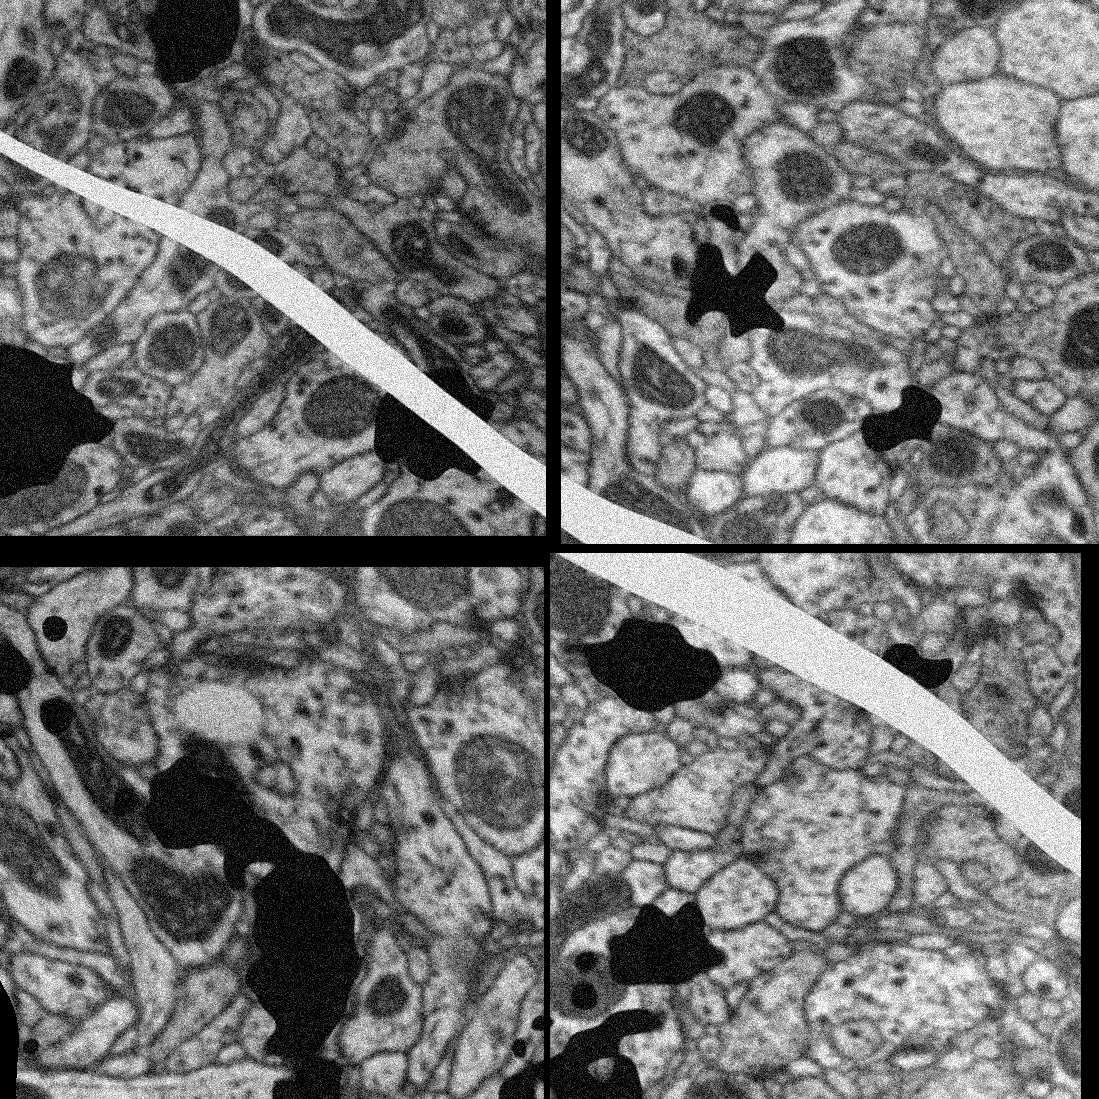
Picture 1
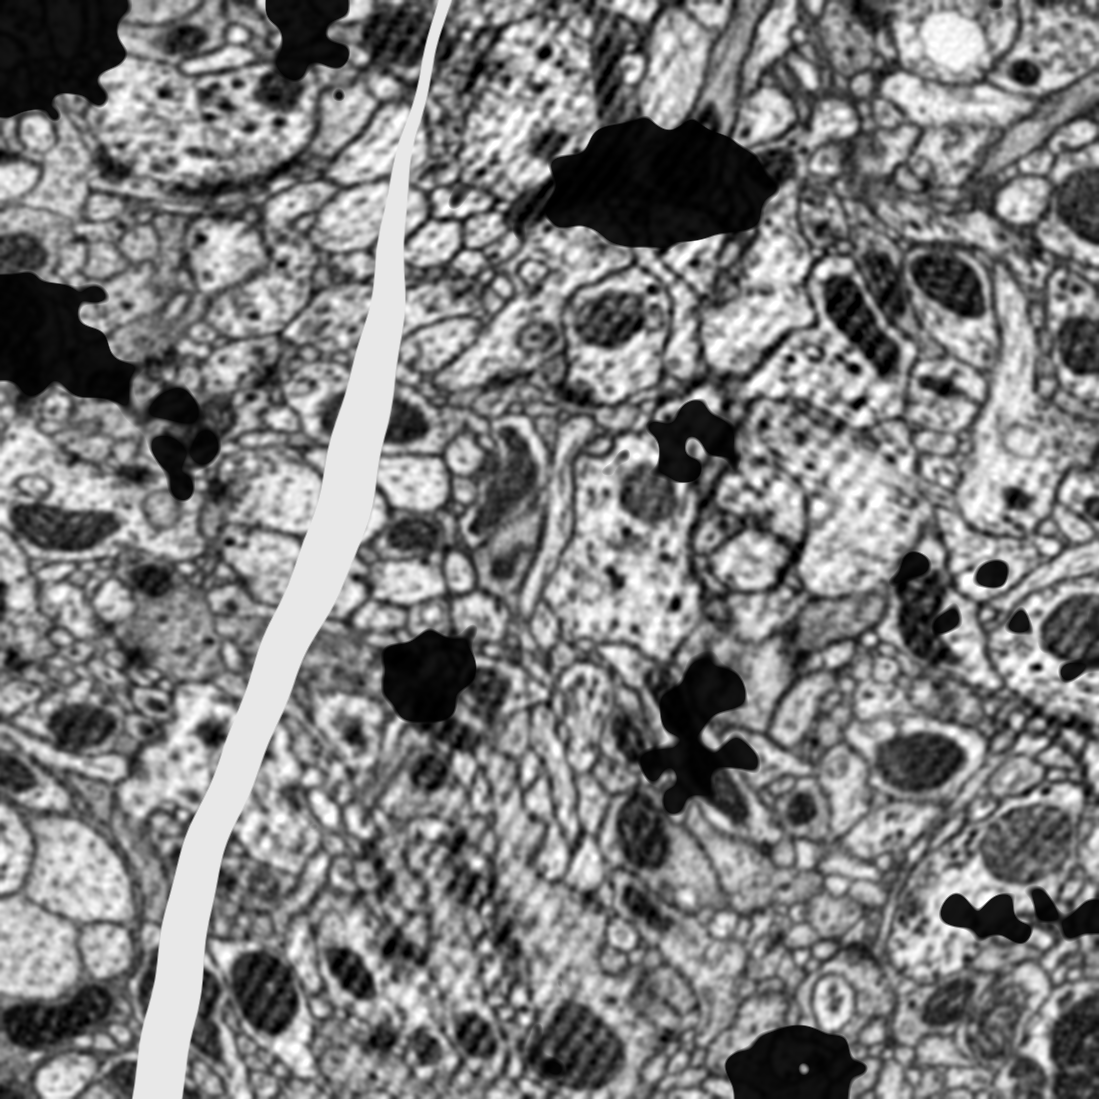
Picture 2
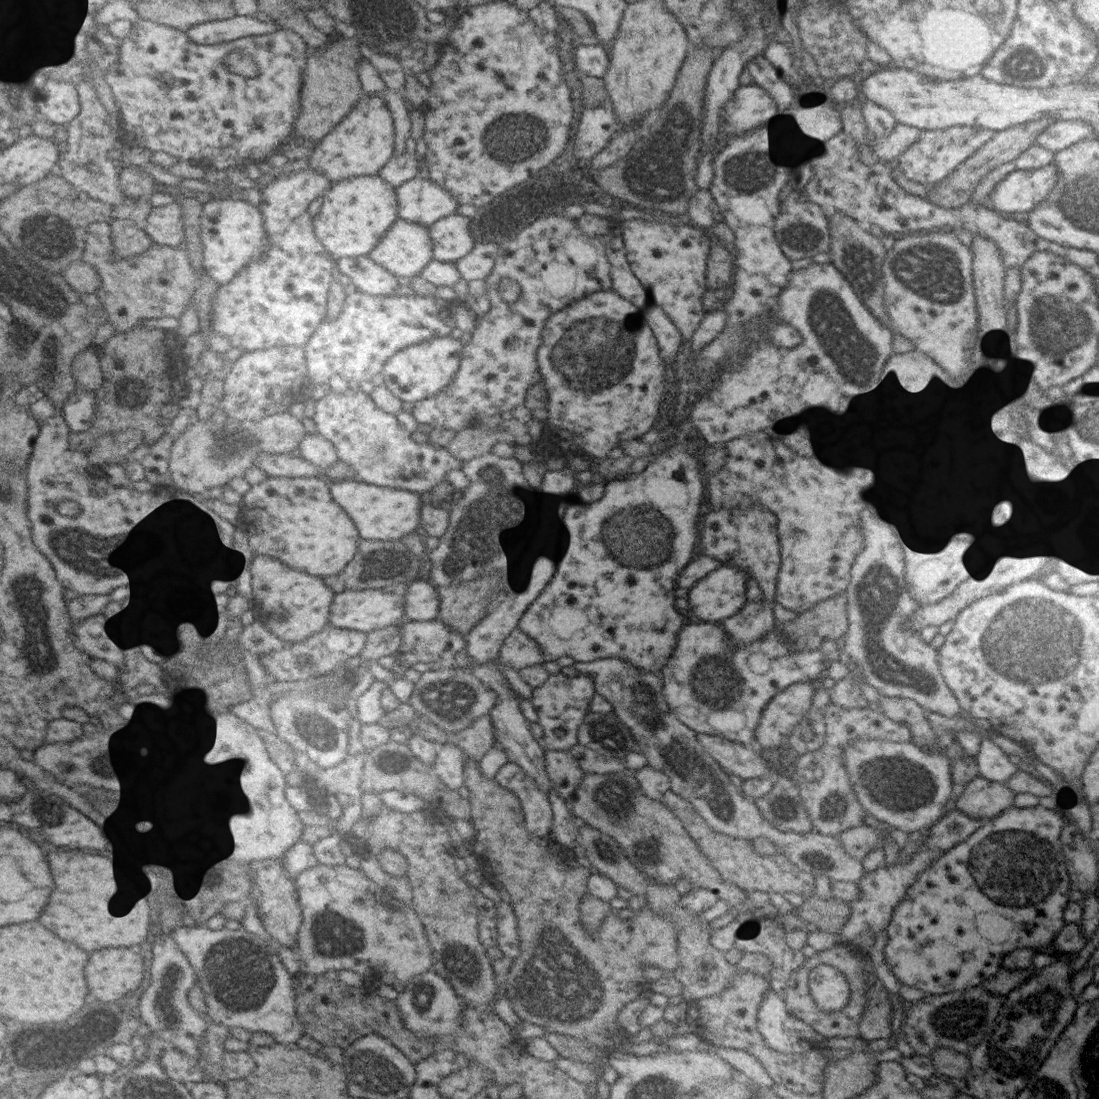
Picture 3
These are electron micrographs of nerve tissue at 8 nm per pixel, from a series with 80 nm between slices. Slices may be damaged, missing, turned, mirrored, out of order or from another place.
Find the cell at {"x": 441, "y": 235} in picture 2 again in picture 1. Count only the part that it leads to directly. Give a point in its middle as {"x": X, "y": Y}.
{"x": 685, "y": 868}

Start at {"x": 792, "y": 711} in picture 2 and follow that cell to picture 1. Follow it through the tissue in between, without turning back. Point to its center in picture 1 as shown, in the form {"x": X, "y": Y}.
{"x": 254, "y": 419}

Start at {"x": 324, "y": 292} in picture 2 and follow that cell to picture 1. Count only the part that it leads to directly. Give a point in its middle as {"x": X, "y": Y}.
{"x": 694, "y": 801}

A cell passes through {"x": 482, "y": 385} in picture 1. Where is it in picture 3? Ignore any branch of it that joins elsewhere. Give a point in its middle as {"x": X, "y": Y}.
{"x": 562, "y": 704}

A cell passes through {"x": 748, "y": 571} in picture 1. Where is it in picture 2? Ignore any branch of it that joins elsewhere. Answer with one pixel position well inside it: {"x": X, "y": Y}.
{"x": 421, "y": 483}

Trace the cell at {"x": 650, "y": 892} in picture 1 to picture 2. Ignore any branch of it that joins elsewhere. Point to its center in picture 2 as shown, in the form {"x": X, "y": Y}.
{"x": 485, "y": 229}

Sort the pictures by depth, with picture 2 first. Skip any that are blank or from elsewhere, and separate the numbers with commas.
2, 3, 1

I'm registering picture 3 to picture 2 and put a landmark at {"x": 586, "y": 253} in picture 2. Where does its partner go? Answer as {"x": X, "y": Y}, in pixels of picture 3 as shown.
{"x": 564, "y": 274}

